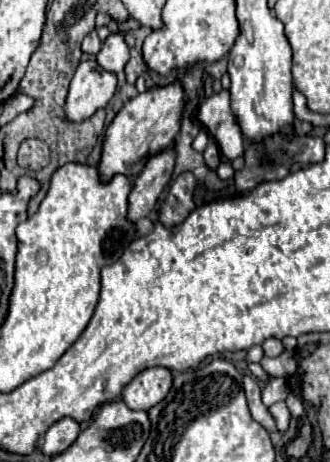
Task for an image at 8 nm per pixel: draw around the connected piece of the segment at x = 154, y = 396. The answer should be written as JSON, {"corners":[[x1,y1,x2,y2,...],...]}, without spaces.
{"corners":[[151,367,141,371,123,391,123,401,135,411,149,411,165,399,173,383,173,375,165,367]]}

